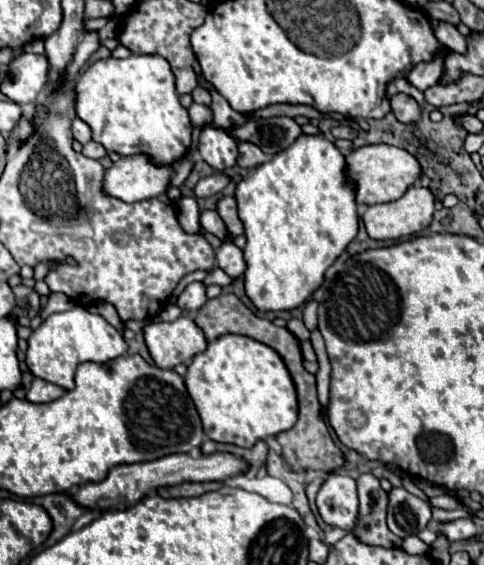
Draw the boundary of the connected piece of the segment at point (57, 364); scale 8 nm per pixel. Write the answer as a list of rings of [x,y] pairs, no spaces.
[[[75,306],[67,312],[51,314],[31,336],[27,348],[27,366],[33,376],[43,378],[51,384],[57,384],[65,390],[73,390],[73,374],[81,362],[109,362],[127,352],[123,334],[113,328],[99,314],[91,314],[81,306]]]

